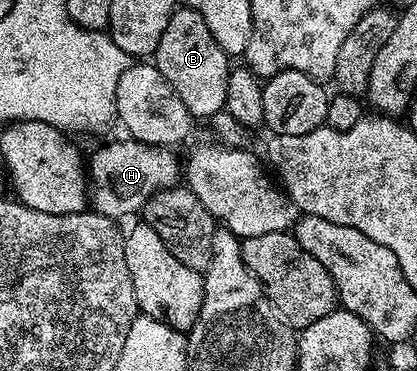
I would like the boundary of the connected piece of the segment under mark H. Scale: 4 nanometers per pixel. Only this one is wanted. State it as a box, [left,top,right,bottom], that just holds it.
[90,138,169,218]

